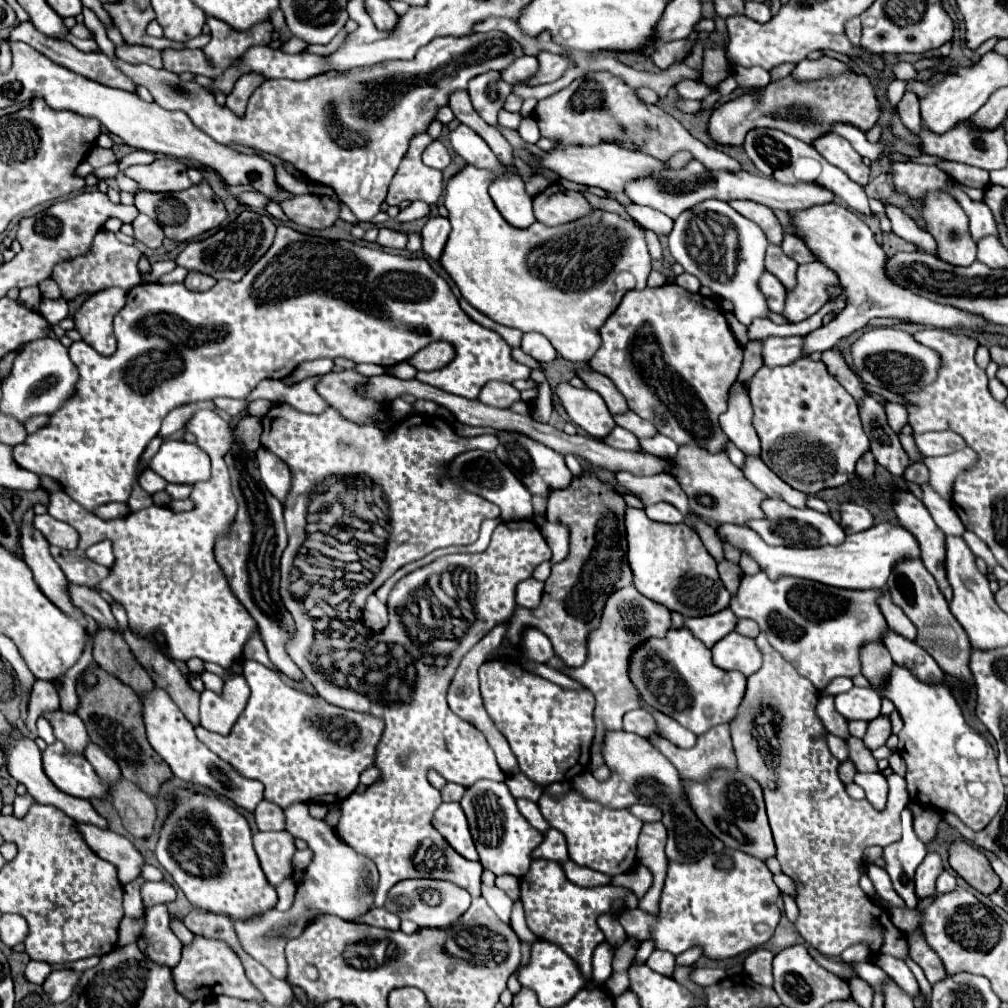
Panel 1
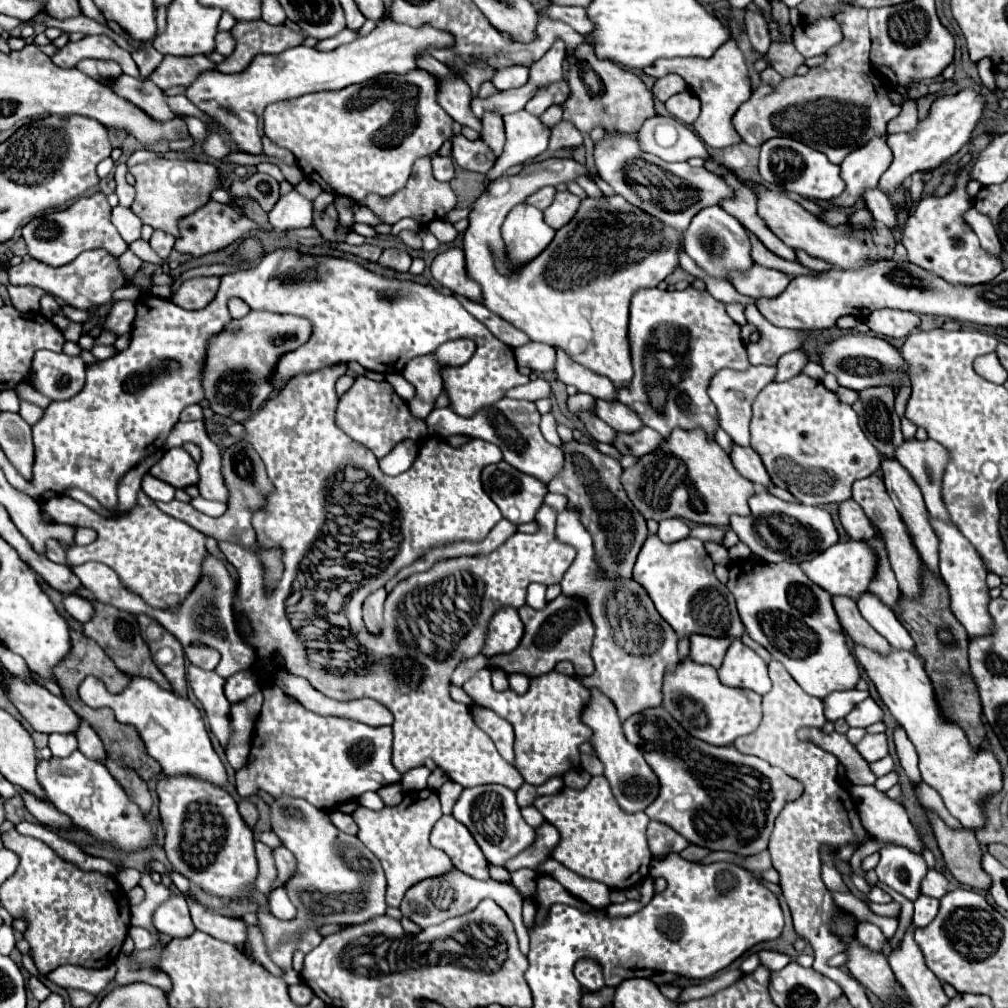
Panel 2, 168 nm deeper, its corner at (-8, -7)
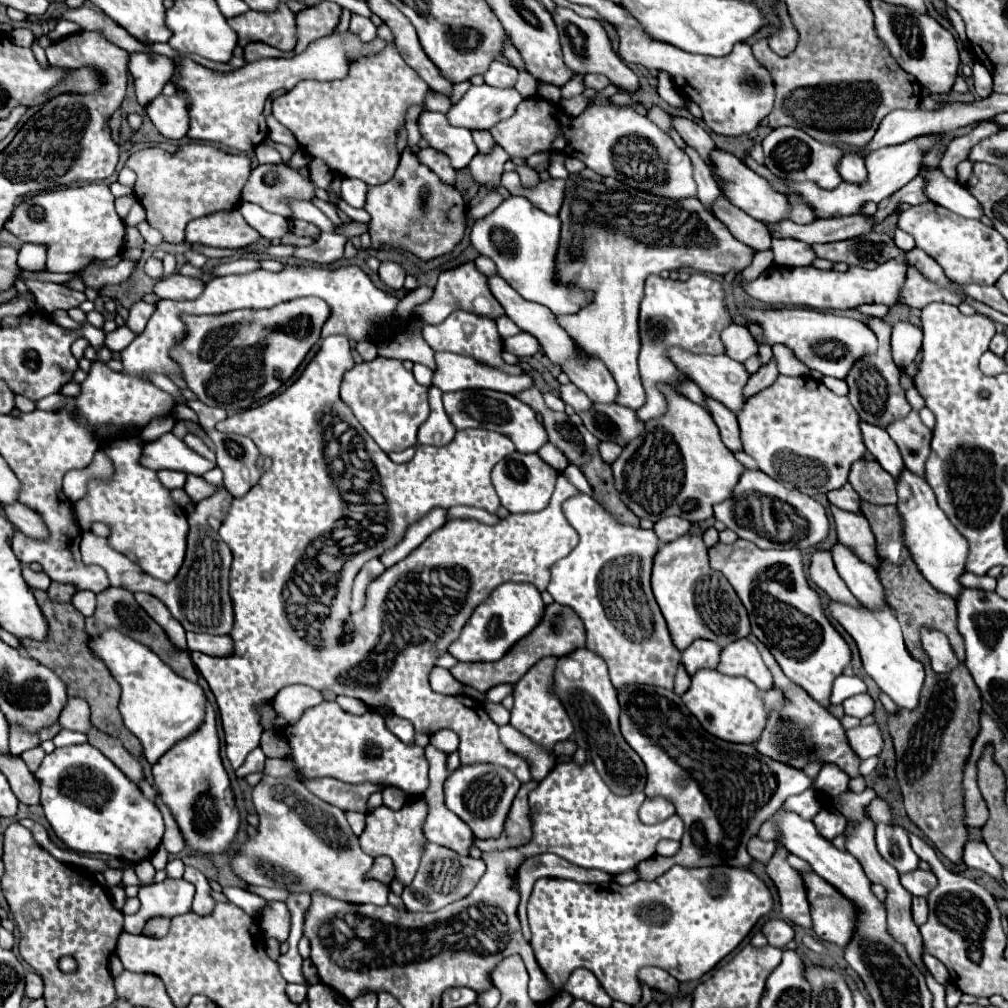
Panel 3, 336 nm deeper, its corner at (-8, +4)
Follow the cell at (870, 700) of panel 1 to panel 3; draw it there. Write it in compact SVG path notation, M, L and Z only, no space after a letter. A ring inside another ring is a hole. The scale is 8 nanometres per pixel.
M865 692L865 694L857 694L851 696L843 702L845 714L847 716L855 716L855 718L865 718L867 714L871 714L875 710L875 700Z

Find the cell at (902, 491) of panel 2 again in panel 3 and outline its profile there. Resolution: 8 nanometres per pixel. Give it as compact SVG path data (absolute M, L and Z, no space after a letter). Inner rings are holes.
M863 424L863 442L867 450L877 458L877 462L895 478L899 480L901 472L905 470L905 462L901 460L901 452L893 440L889 440L887 430L881 430L873 424Z

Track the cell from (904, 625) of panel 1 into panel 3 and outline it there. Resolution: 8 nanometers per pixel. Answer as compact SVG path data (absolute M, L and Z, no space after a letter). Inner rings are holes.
M831 506L831 512L835 518L839 542L845 544L847 548L853 548L857 558L863 560L865 564L879 568L881 562L877 558L877 540L871 532L869 522L865 518L861 518L861 514L845 512L845 510L839 510L835 506Z

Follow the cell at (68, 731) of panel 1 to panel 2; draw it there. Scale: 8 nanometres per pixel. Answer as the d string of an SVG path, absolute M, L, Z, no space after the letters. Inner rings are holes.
M11 675L5 691L9 695L9 701L35 731L49 735L73 733L77 729L77 713L65 703L63 697L51 695L39 683Z

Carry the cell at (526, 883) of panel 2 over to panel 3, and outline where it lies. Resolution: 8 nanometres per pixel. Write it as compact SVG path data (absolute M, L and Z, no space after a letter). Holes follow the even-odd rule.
M677 864L649 884L637 880L629 886L617 886L613 882L579 884L563 878L539 878L527 904L529 928L533 932L531 948L545 978L553 984L553 990L559 994L575 968L587 968L597 976L613 1000L627 1004L631 1004L631 998L635 998L633 982L643 966L663 968L679 982L699 980L721 958L735 950L757 924L757 920L767 916L771 910L773 898L767 884L749 868L725 864L707 868L687 868Z

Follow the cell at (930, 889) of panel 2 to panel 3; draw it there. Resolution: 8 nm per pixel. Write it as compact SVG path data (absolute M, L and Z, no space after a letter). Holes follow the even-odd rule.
M915 870L909 874L901 874L901 884L913 896L927 896L937 886L937 876L931 870Z

